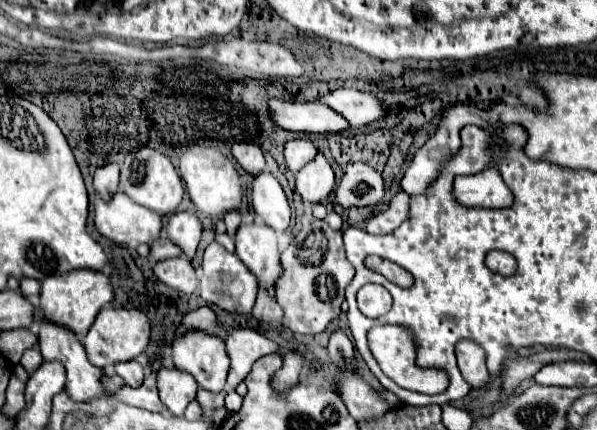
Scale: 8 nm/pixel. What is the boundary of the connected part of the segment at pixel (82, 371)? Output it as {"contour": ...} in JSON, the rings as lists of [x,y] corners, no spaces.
{"contour":[[[39,320],[39,348],[45,360],[61,360],[65,370],[67,370],[67,384],[65,390],[69,392],[69,396],[73,400],[91,400],[97,396],[103,396],[103,384],[101,384],[101,376],[105,374],[105,370],[95,368],[93,364],[89,364],[87,356],[85,356],[85,348],[81,344],[81,340],[77,340],[77,336],[73,336],[73,332],[69,332],[67,328],[61,328],[57,324],[49,324],[47,320]]]}

